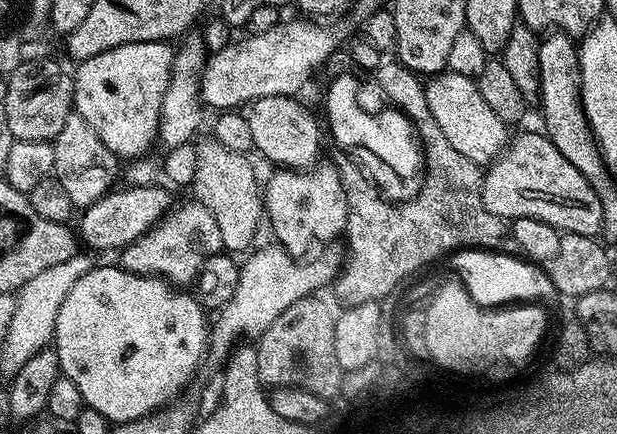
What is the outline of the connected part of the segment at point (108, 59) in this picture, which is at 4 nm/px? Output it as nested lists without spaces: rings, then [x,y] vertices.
[[[167,40],[134,42],[84,58],[76,65],[79,67],[74,67],[74,113],[80,114],[85,124],[97,132],[116,158],[134,160],[156,145],[161,100],[169,84],[174,55],[172,43]]]

